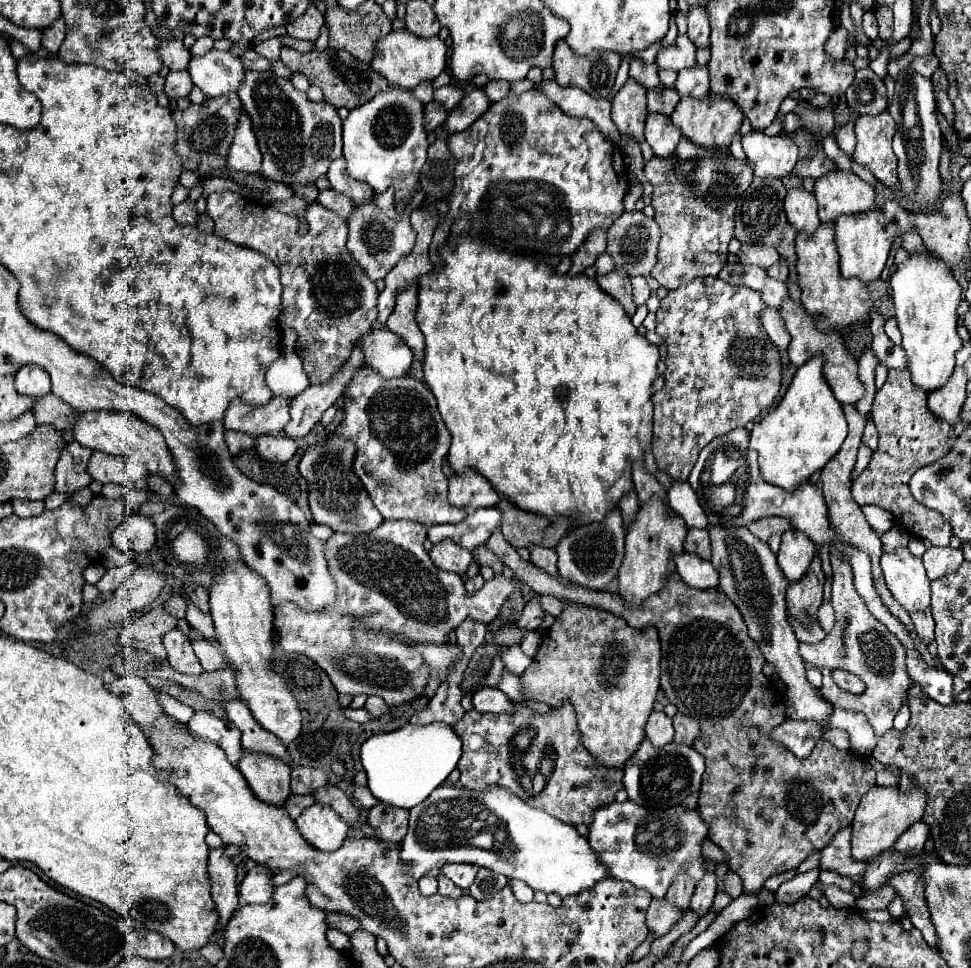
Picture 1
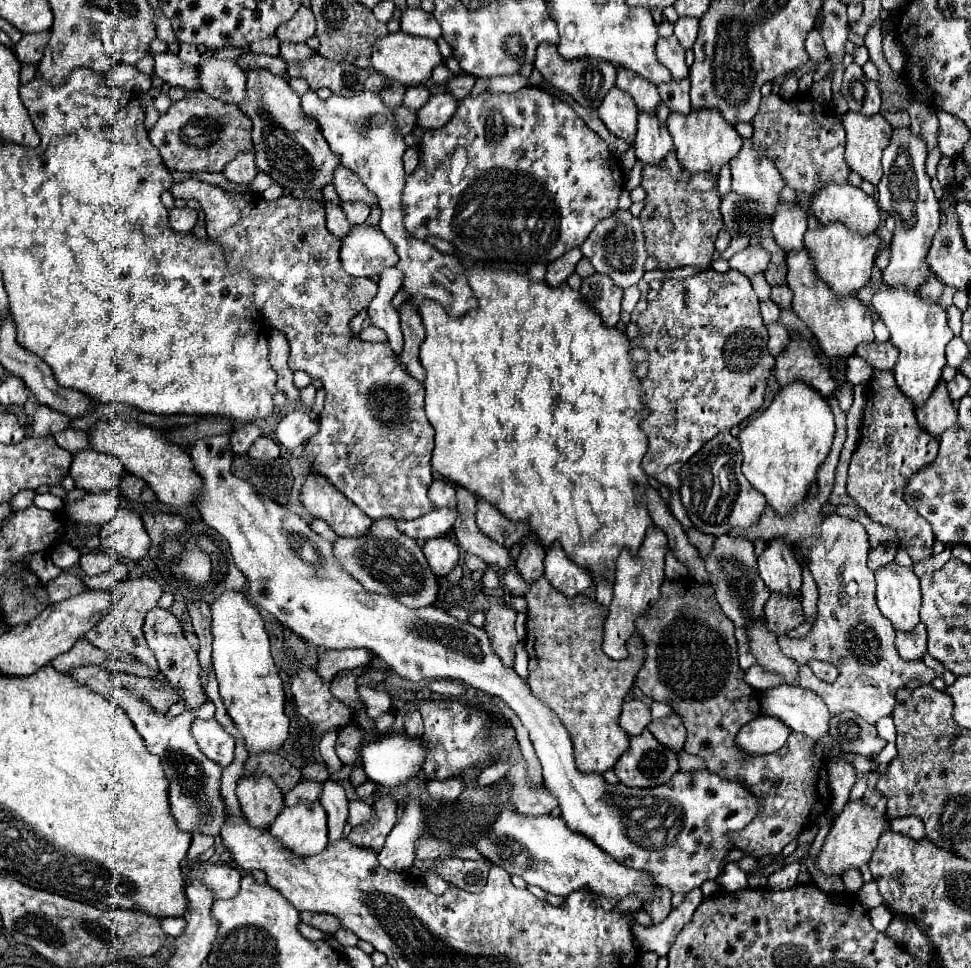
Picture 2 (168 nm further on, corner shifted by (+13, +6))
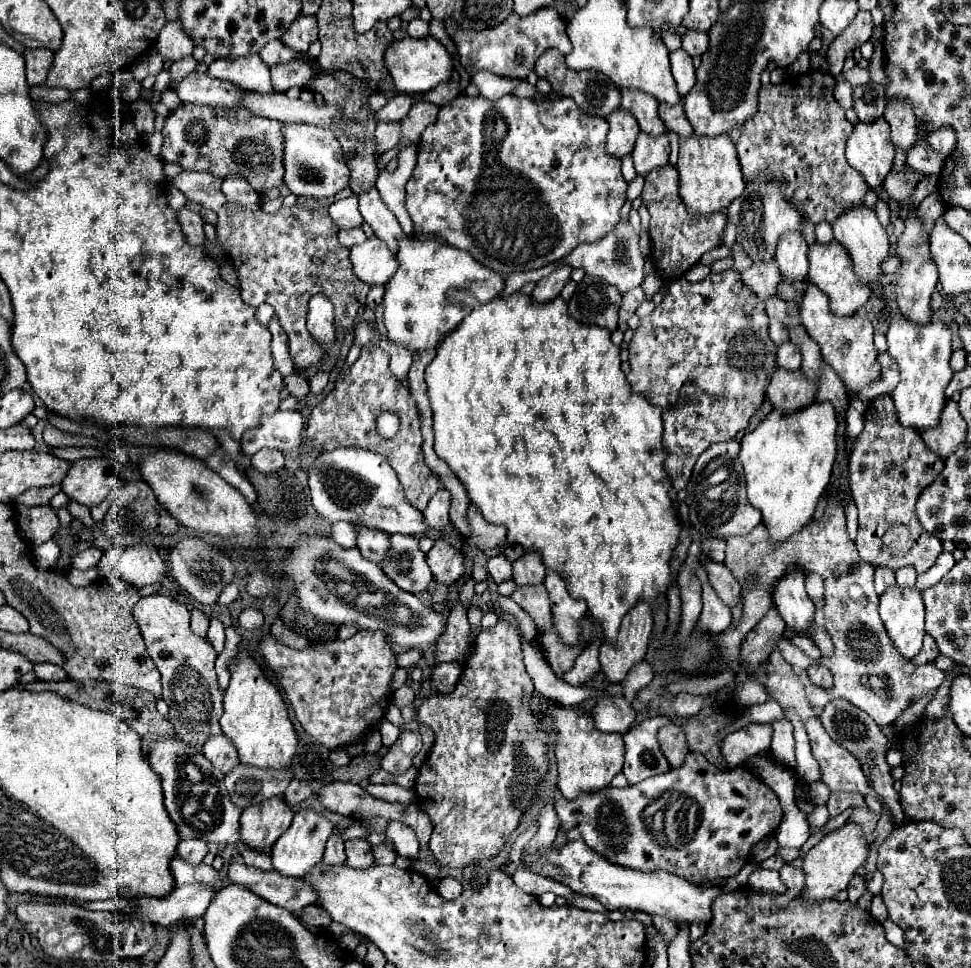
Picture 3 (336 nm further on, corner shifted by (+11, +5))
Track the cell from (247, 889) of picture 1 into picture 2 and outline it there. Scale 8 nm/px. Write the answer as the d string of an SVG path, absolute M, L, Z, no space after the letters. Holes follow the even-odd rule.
M188 860L188 870L202 878L202 882L212 890L214 898L234 898L238 894L242 874L232 866Z

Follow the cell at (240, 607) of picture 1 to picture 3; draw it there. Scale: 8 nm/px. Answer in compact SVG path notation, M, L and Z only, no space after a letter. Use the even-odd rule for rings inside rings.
M242 649L238 651L238 661L230 665L230 673L232 677L228 689L224 691L224 713L220 717L220 725L224 735L234 743L240 763L276 771L292 767L292 757L296 753L298 739L276 685L264 675L260 665Z

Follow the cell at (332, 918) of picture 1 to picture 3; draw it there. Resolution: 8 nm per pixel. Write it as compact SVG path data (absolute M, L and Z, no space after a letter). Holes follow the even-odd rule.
M308 905L304 907L298 915L296 915L300 921L304 921L306 925L312 925L312 927L328 927L330 925L330 915L324 907L320 905Z

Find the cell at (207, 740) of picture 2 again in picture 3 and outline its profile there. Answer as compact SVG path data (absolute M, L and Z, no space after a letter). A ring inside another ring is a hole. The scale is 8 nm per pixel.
M218 735L206 741L202 755L224 775L230 773L240 763L236 757L236 749L232 747L232 741L228 741L228 737L224 735Z

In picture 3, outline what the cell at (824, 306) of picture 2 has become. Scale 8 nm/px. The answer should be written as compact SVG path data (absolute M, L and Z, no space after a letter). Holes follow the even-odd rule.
M812 283L808 285L808 291L800 303L800 315L806 333L818 343L824 361L832 365L850 393L858 395L860 389L864 389L868 383L880 379L880 363L876 359L878 351L872 343L872 323L866 317L862 317L860 313L852 317L836 317L828 309L828 297Z

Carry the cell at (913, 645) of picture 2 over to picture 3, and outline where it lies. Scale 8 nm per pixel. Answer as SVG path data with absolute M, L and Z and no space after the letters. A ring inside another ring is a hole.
M926 635L926 637L924 637L924 647L922 647L922 651L912 659L912 663L916 663L916 665L932 663L938 655L940 655L940 651L938 651L936 641L934 641L930 635Z

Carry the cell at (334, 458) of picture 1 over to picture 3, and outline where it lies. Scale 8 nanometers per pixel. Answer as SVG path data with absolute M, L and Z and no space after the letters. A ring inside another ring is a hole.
M358 525L358 549L366 559L382 563L388 557L390 537L386 533L380 533L378 529L368 529Z

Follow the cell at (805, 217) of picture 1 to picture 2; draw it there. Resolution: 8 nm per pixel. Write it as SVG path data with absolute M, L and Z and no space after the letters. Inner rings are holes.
M780 202L772 216L772 234L776 242L786 250L804 248L804 232L808 226L808 214L800 204Z

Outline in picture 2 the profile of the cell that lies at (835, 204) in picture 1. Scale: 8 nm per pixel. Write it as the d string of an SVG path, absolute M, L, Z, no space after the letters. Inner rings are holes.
M822 184L812 194L810 210L818 222L842 222L858 234L874 232L880 224L876 200L850 184Z

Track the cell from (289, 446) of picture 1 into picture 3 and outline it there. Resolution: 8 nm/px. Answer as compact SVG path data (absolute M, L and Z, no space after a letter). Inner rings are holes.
M264 449L252 455L252 467L260 473L274 473L284 467L284 455L276 449Z

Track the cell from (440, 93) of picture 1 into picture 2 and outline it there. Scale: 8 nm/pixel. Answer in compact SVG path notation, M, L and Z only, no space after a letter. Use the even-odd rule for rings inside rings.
M412 86L406 90L406 96L404 96L404 104L408 108L414 108L414 110L420 110L428 100L430 100L430 90L426 86Z

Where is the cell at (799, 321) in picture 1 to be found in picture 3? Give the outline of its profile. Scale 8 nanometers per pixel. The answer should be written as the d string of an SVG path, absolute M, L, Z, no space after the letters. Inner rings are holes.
M776 369L766 389L766 399L772 403L774 409L780 409L784 413L794 413L802 407L812 405L814 395L816 385L810 383L802 371Z

